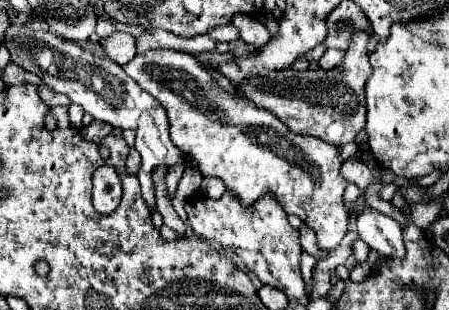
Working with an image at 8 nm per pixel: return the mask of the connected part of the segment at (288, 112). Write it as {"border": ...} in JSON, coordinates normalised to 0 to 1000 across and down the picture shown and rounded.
{"border":[[[793,103],[780,155],[766,174],[762,213],[717,232],[717,245],[641,245],[641,226],[606,232],[606,245],[566,252],[530,290],[530,303],[561,323],[570,342],[615,368],[650,426],[704,439],[739,471],[775,465],[815,400],[811,271],[824,252],[824,200],[815,168],[820,110]]]}

